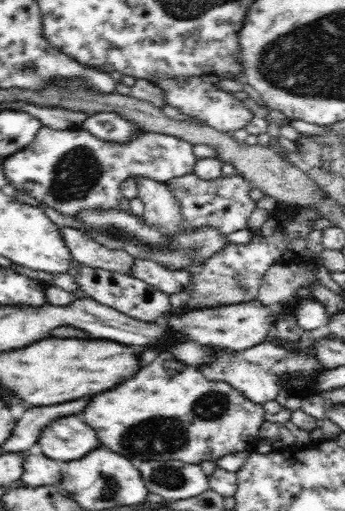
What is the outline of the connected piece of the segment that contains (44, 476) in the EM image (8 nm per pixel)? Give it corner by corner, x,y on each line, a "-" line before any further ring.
27,452
22,461
20,480
32,488
55,483
62,474
63,462
49,459
40,452

